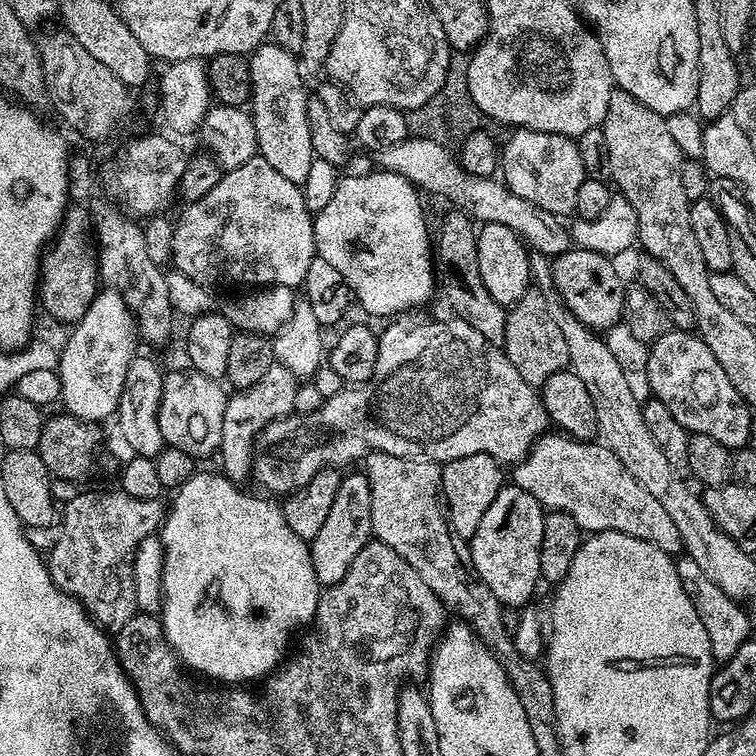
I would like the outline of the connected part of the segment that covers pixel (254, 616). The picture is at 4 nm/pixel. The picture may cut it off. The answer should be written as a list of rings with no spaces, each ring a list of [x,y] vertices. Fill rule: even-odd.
[[[197,471],[180,488],[175,489],[172,500],[172,508],[167,509],[164,522],[160,526],[160,544],[164,547],[164,569],[162,570],[162,607],[158,613],[164,630],[164,639],[176,653],[181,665],[185,669],[193,668],[212,680],[224,680],[228,686],[244,686],[247,680],[263,681],[269,674],[275,673],[278,665],[285,659],[284,647],[292,636],[292,631],[299,624],[307,625],[315,617],[316,604],[320,600],[322,586],[316,581],[314,566],[312,565],[312,554],[309,545],[290,526],[286,526],[286,518],[279,507],[276,508],[268,500],[259,500],[248,492],[243,492],[243,487],[227,479],[227,477],[216,472]]]

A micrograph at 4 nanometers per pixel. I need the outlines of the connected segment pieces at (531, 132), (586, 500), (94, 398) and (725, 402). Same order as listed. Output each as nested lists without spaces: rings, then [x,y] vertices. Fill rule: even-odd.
[[[517,127],[516,132],[508,141],[502,144],[502,180],[509,190],[520,198],[532,202],[542,210],[550,211],[559,218],[572,216],[578,202],[578,186],[585,180],[582,158],[578,154],[576,140],[571,136],[554,134],[553,132],[539,132],[533,128]]]
[[[563,434],[552,435],[541,436],[536,445],[528,451],[528,455],[511,469],[510,480],[515,487],[526,490],[526,494],[534,494],[534,498],[538,498],[538,502],[544,505],[545,509],[570,514],[570,518],[574,518],[574,522],[578,522],[578,526],[585,533],[630,534],[634,538],[642,538],[658,546],[658,550],[670,557],[675,557],[676,551],[679,553],[683,549],[684,543],[678,534],[678,528],[670,519],[670,514],[666,514],[666,510],[658,503],[658,498],[653,498],[646,486],[639,484],[634,474],[630,474],[630,470],[622,466],[622,458],[618,458],[614,450],[610,450],[603,442],[581,442]]]
[[[105,287],[97,293],[85,316],[69,332],[72,333],[62,345],[58,363],[63,411],[89,422],[104,420],[108,415],[111,417],[119,406],[126,372],[138,355],[136,317],[126,306],[120,292]]]
[[[673,330],[658,338],[648,349],[648,369],[653,397],[661,400],[689,433],[710,434],[710,438],[718,438],[730,450],[747,445],[753,413],[699,334],[692,330]]]

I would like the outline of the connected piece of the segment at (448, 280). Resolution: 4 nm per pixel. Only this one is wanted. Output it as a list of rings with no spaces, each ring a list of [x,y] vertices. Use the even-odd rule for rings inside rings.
[[[454,210],[440,224],[440,237],[435,237],[434,252],[438,257],[438,272],[444,275],[444,296],[453,308],[455,319],[465,320],[482,338],[491,344],[500,346],[506,334],[505,305],[490,298],[486,282],[482,282],[482,270],[478,270],[478,242],[476,241],[477,225],[472,216],[464,210]],[[441,264],[441,268],[440,268]]]

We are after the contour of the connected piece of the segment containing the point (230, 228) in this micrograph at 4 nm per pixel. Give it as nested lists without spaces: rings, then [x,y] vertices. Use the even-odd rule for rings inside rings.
[[[259,155],[250,158],[250,162],[242,162],[242,166],[224,172],[210,194],[185,203],[183,207],[184,213],[174,220],[171,263],[175,271],[205,286],[212,286],[215,280],[252,284],[248,286],[281,284],[293,290],[303,285],[306,270],[310,270],[310,262],[317,256],[314,216],[306,206],[301,185],[282,178],[270,162]]]

